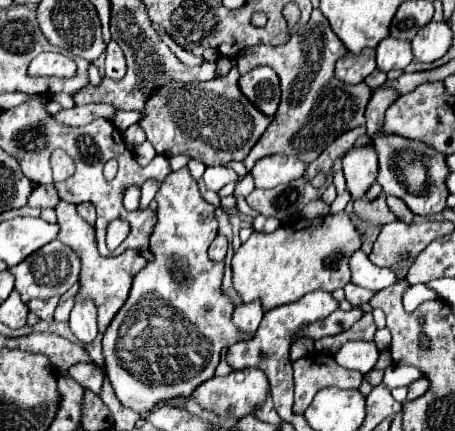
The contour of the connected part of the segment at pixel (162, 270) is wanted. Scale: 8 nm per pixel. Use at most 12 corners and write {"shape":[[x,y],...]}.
{"shape":[[183,167],[155,199],[153,259],[103,333],[137,413],[189,397],[231,323],[215,207]]}

